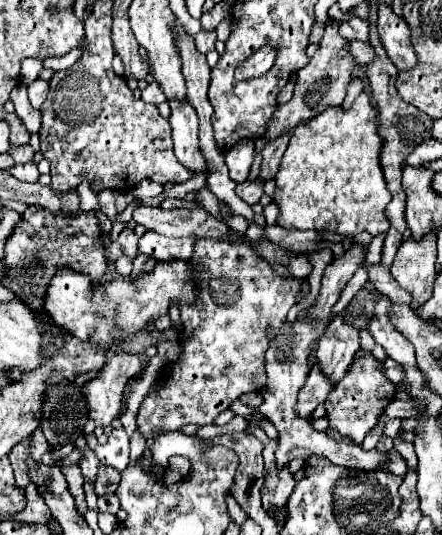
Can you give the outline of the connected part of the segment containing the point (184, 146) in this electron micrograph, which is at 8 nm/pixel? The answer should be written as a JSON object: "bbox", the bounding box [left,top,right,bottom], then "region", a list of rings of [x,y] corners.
{"bbox":[169,103,207,173],"region":[[[169,103],[171,105],[171,129],[173,129],[173,153],[181,165],[185,165],[191,173],[207,173],[205,157],[199,149],[197,139],[197,119],[193,107],[183,103]]]}

